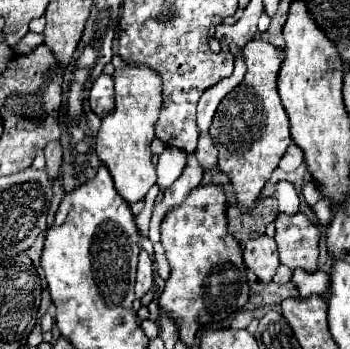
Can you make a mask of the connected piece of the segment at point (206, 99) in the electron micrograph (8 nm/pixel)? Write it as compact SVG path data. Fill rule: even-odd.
M239 51L237 57L235 57L235 71L231 77L227 77L225 81L219 81L217 85L213 85L213 89L207 89L203 95L201 95L201 101L199 101L199 107L197 107L197 123L201 127L201 133L209 131L209 125L211 125L211 119L217 111L217 105L221 103L221 99L233 91L245 77L245 61L243 61L243 53Z

